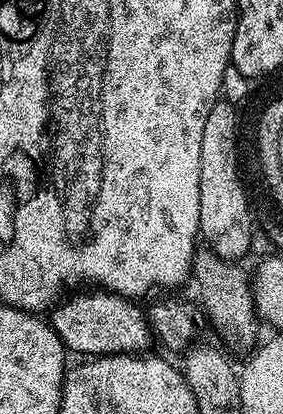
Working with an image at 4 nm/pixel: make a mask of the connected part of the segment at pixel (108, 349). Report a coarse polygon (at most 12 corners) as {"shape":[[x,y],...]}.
{"shape":[[111,292],[69,293],[53,332],[69,351],[143,354],[143,305]]}

